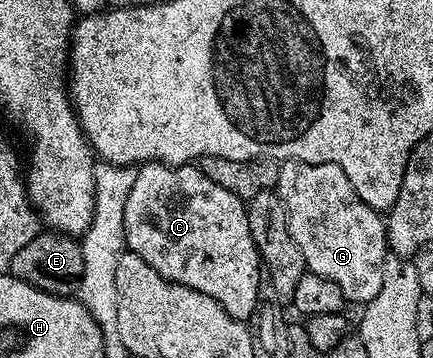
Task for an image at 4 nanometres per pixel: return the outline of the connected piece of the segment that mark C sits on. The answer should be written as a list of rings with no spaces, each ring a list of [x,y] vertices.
[[[150,161],[136,169],[134,185],[126,202],[124,244],[127,252],[146,259],[146,263],[150,263],[150,267],[154,267],[154,271],[158,271],[158,275],[162,275],[167,281],[185,285],[194,291],[202,291],[202,295],[210,295],[210,299],[214,299],[223,307],[226,315],[247,322],[255,311],[259,299],[259,285],[262,282],[262,262],[254,239],[250,235],[250,223],[245,202],[238,195],[230,195],[230,191],[226,191],[226,187],[218,187],[218,183],[206,179],[206,175],[202,175],[202,171],[195,164],[163,165],[160,161]]]

